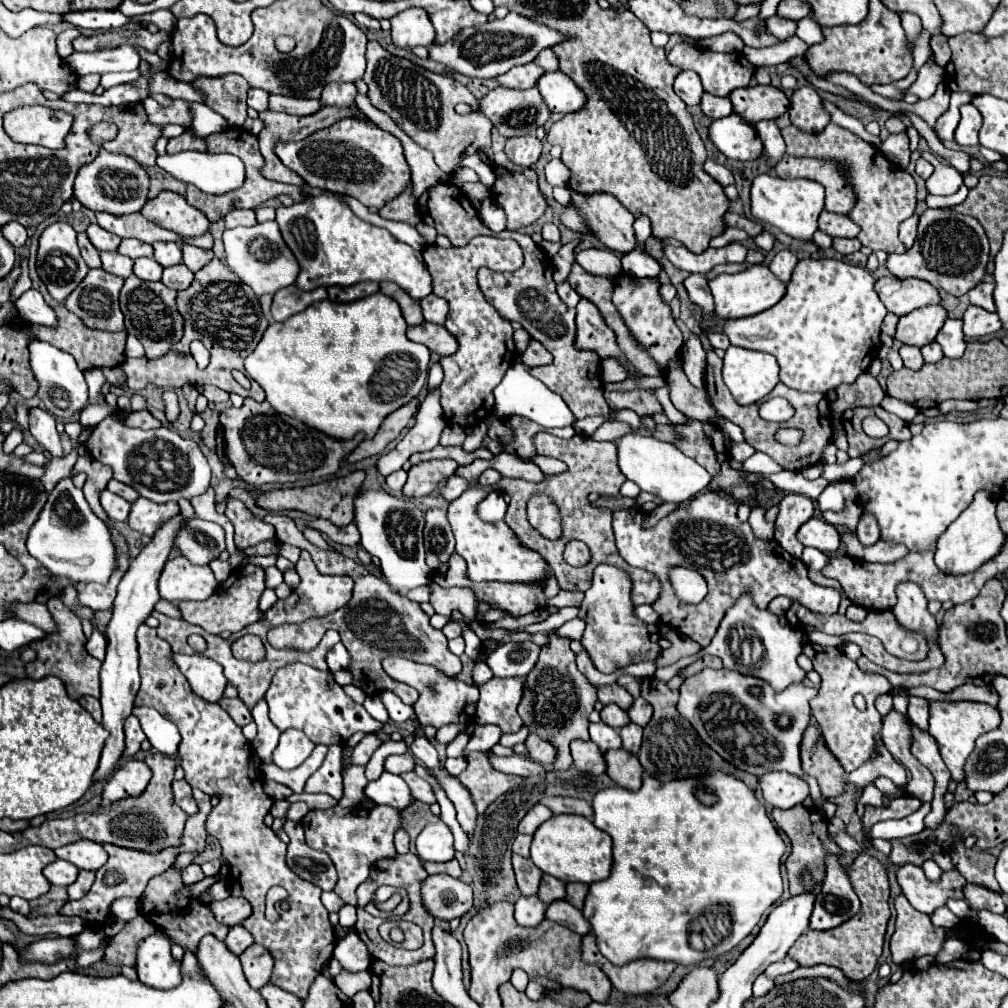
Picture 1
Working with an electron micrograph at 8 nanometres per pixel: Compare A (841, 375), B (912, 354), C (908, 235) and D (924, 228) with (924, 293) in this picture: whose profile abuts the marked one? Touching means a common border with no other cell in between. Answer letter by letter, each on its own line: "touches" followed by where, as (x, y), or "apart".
A: touches (879, 297)
B: apart
C: apart
D: touches (919, 278)

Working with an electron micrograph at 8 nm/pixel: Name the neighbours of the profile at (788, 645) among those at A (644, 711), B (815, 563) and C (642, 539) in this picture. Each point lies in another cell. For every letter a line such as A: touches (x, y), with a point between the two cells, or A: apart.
A: apart
B: apart
C: touches (730, 608)

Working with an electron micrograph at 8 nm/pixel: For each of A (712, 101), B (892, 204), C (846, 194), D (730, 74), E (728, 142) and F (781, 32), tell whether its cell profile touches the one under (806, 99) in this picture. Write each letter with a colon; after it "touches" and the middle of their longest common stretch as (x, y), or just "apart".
A: apart
B: touches (810, 132)
C: apart
D: apart
E: apart
F: apart

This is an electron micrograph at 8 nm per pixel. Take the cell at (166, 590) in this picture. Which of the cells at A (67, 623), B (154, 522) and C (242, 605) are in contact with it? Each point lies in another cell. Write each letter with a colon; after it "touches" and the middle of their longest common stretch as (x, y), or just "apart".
A: apart
B: apart
C: touches (199, 600)

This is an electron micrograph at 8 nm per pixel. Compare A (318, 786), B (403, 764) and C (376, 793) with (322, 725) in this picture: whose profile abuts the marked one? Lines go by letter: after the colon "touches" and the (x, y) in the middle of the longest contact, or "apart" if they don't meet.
A: touches (335, 744)
B: apart
C: apart

